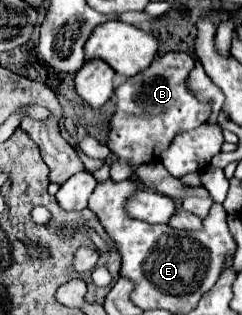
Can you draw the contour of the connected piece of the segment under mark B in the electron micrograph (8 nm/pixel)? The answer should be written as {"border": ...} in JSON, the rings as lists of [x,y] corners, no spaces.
{"border":[[[169,51],[157,57],[145,71],[135,77],[129,77],[123,85],[115,89],[117,109],[111,119],[109,149],[117,159],[129,161],[133,165],[143,165],[159,159],[171,139],[183,131],[199,127],[207,121],[211,109],[209,105],[199,103],[187,89],[185,79],[195,65],[191,53]]]}

